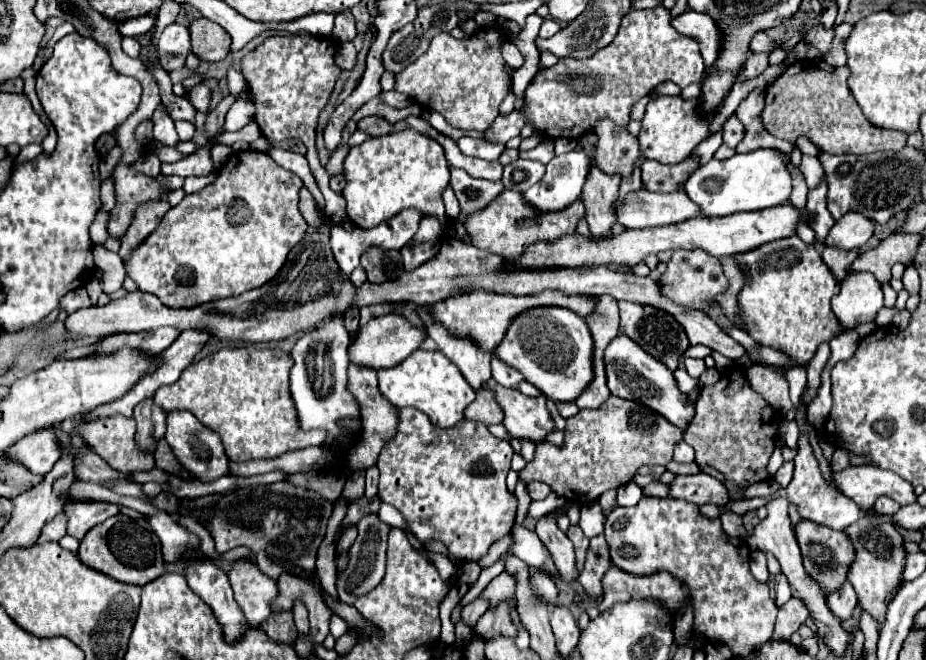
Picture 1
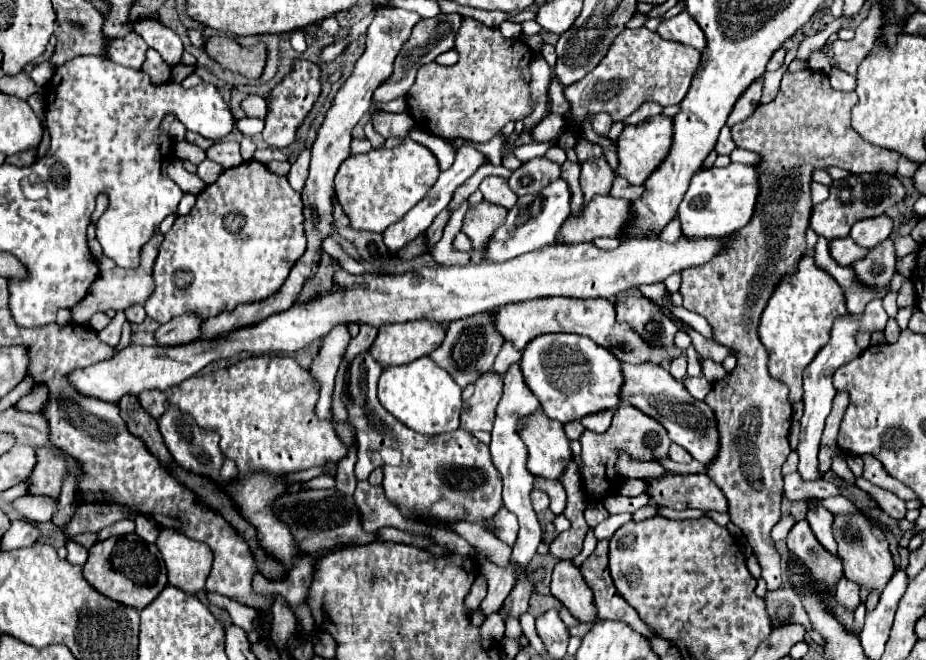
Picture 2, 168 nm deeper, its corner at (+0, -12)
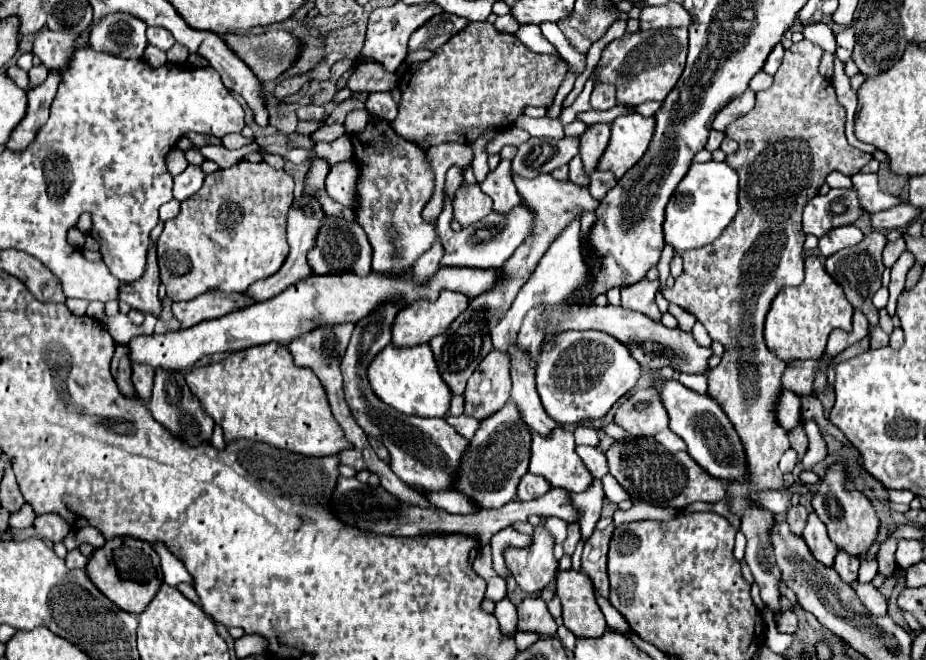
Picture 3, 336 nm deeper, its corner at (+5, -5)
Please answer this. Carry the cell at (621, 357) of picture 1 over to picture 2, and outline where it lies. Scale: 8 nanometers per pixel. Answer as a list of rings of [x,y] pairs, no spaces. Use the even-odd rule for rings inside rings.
[[[621,362],[621,374],[623,374],[623,384],[619,392],[619,402],[631,404],[645,412],[647,416],[655,418],[659,424],[663,424],[669,432],[669,438],[683,446],[695,460],[701,464],[709,464],[719,448],[719,436],[717,436],[717,426],[711,408],[695,400],[683,386],[683,382],[675,380],[663,366],[641,362],[641,364],[625,364]]]

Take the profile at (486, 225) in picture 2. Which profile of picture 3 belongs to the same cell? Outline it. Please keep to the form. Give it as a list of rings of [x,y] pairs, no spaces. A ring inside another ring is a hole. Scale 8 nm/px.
[[[462,183],[454,193],[454,219],[466,227],[492,213],[492,199],[482,193],[480,185]]]

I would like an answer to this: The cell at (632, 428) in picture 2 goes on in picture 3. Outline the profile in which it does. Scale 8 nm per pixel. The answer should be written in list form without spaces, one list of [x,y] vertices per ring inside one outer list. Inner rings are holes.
[[[656,387],[632,393],[616,411],[616,425],[630,435],[654,435],[668,427],[668,413]]]

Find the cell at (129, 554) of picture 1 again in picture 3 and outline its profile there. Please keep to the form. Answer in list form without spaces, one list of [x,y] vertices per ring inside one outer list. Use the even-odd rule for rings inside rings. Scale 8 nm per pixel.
[[[114,537],[106,541],[104,547],[96,549],[86,565],[86,573],[90,581],[120,609],[140,615],[148,603],[154,599],[162,585],[162,569],[160,557],[152,549],[152,545],[138,541],[134,537]]]

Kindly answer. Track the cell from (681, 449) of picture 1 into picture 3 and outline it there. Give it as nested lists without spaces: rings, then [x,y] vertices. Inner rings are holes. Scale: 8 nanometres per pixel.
[[[664,429],[664,431],[656,433],[656,435],[654,435],[654,439],[656,439],[660,445],[664,445],[670,453],[676,453],[676,451],[686,451],[684,441],[682,441],[680,437],[676,437],[676,433],[672,433],[670,429]]]

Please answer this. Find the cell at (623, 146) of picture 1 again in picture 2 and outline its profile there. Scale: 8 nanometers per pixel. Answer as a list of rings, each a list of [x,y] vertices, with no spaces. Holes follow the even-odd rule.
[[[597,114],[597,116],[593,118],[593,130],[595,130],[595,134],[601,136],[601,138],[607,138],[607,134],[609,134],[609,130],[611,130],[611,124],[613,124],[613,120],[611,120],[609,114]]]

